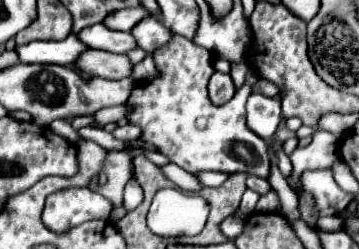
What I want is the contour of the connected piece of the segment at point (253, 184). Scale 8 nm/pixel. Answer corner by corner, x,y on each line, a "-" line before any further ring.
248,176
246,184
248,184
250,190
258,192
260,196
264,196
266,192
270,192
270,184
268,184
268,180
264,180
264,178
260,178
260,176

